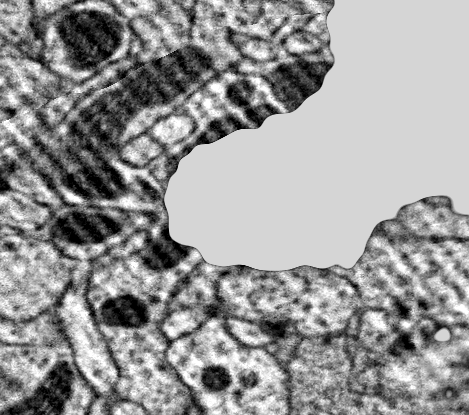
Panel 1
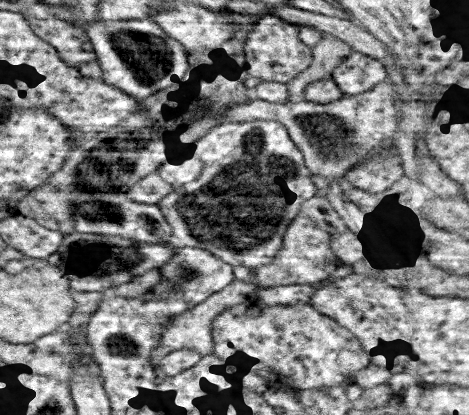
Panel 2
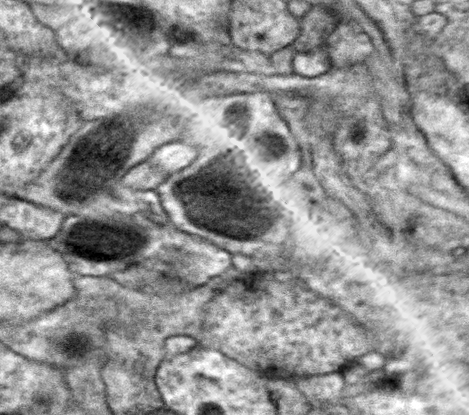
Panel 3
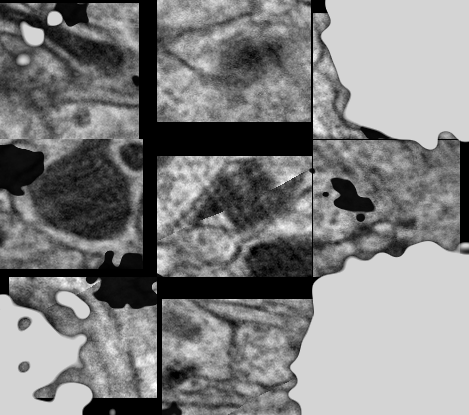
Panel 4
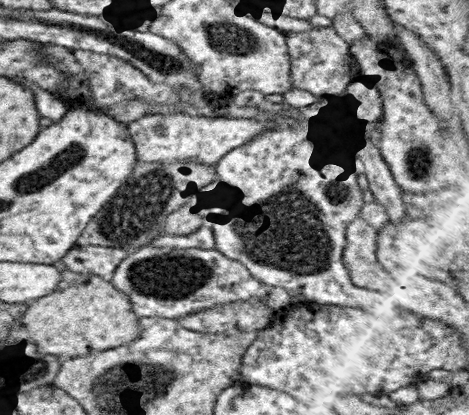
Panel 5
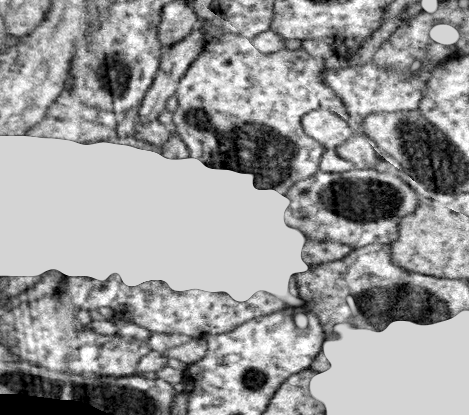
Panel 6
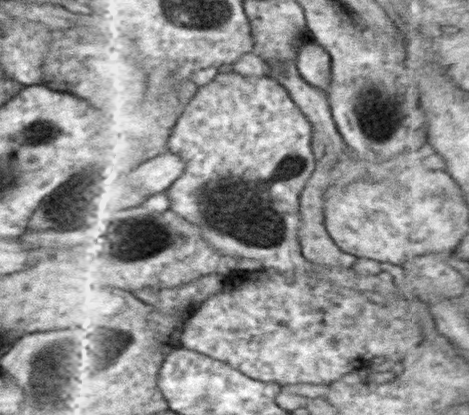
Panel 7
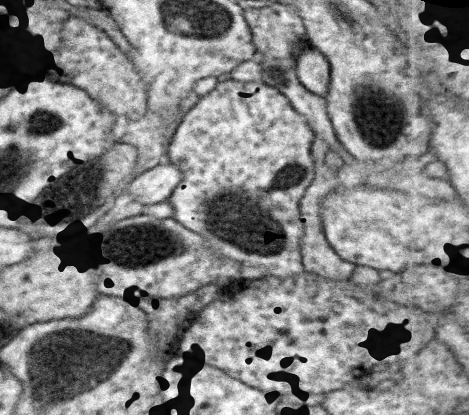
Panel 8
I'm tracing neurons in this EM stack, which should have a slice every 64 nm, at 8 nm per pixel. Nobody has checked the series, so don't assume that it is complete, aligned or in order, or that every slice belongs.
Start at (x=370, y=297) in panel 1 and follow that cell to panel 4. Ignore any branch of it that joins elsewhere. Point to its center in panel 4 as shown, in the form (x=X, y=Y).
(x=99, y=160)

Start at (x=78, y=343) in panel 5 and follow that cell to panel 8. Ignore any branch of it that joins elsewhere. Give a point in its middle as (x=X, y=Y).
(x=60, y=280)

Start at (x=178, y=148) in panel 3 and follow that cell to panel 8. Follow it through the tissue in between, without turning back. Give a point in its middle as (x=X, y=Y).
(x=156, y=186)

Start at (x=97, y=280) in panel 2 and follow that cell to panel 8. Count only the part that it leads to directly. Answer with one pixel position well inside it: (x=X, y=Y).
(x=146, y=257)

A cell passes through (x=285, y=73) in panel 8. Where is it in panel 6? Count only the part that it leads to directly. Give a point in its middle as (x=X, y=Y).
(x=174, y=60)

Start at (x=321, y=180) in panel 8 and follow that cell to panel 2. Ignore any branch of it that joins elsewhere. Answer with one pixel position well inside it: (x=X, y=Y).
(x=307, y=257)

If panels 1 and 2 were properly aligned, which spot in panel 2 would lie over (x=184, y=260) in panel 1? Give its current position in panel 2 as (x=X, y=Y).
(x=186, y=300)

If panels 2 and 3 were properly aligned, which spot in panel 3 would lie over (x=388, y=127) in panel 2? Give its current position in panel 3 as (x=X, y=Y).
(x=374, y=101)

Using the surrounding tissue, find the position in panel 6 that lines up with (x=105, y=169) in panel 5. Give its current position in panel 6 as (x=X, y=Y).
(x=458, y=115)

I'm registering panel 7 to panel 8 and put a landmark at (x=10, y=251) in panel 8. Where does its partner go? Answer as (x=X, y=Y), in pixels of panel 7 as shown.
(x=10, y=260)

